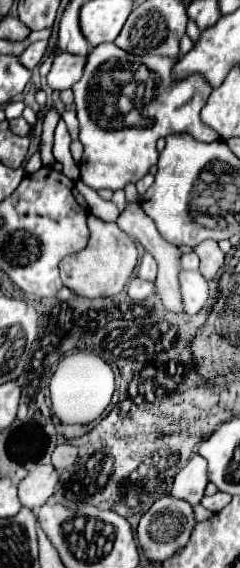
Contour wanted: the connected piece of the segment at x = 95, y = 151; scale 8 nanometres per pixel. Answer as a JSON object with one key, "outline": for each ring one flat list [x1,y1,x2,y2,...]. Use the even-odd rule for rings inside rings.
{"outline":[[100,44,92,48,88,54,88,62,84,68,84,76,80,82,74,84,74,104,80,122,80,142,84,144,84,156,80,160,80,180,94,190,108,188,108,190,122,190,126,184,136,184,144,178,150,168,158,162,156,142,168,134,190,134,198,142,214,142,218,134,202,124,200,110,210,96,208,82,192,74,186,80,174,82,172,68,176,58,166,56,134,56,120,50,116,44]]}

